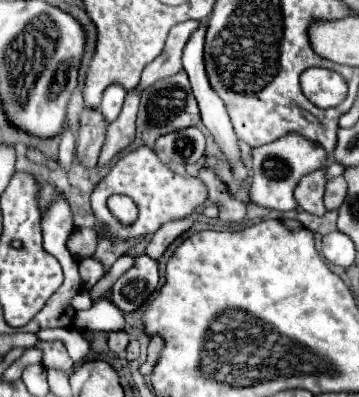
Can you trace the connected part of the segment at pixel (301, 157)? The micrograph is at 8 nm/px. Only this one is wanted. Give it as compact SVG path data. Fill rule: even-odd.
M288 134L282 136L280 140L274 140L270 144L258 146L252 152L252 182L250 182L250 192L248 198L252 204L268 208L268 210L280 210L280 212L288 212L288 210L296 210L298 204L292 196L298 180L310 172L314 172L316 168L320 168L326 160L326 150L316 144L306 140L304 136L296 136L296 134Z

